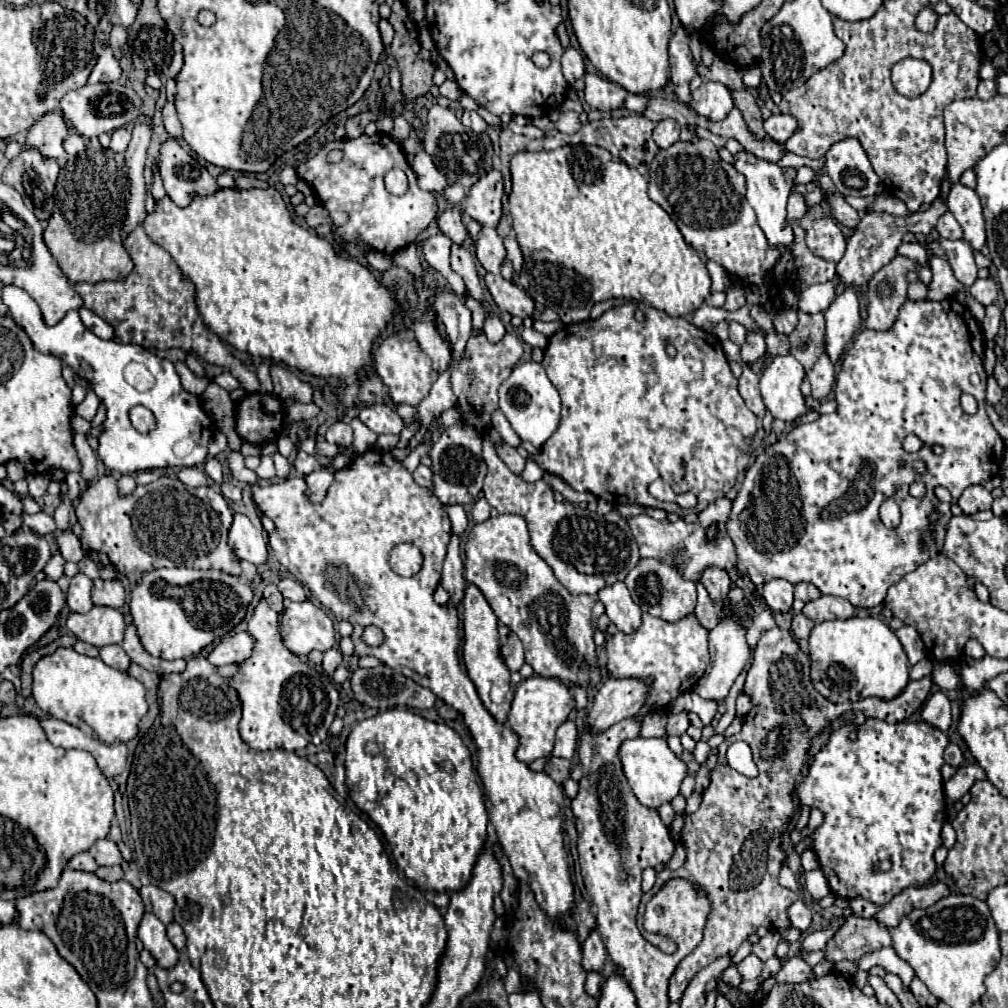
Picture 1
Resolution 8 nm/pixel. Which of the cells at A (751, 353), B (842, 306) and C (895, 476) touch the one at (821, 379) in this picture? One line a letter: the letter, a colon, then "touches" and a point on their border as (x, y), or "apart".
A: apart
B: touches (829, 358)
C: touches (835, 380)

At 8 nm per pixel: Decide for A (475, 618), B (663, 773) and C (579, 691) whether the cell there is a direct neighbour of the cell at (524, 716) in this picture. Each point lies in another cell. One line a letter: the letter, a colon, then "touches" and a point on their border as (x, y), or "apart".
A: touches (510, 706)
B: apart
C: touches (573, 698)

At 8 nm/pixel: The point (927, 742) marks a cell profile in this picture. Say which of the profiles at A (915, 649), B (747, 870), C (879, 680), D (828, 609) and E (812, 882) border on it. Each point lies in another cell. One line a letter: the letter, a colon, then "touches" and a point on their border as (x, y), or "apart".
A: apart
B: touches (885, 720)
C: apart
D: apart
E: touches (825, 878)

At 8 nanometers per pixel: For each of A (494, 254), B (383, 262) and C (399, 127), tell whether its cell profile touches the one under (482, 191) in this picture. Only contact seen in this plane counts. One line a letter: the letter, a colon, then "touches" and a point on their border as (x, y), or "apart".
A: touches (489, 227)
B: apart
C: apart

